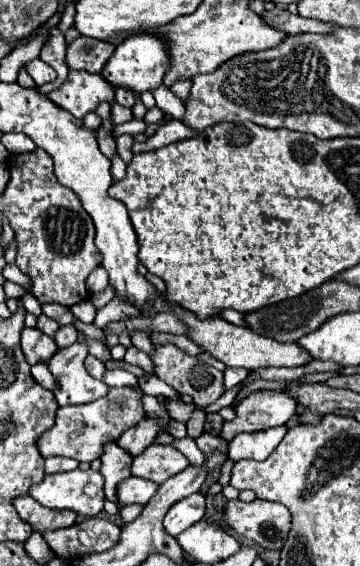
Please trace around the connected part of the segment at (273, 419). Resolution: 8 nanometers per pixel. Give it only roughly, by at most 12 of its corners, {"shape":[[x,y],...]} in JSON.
{"shape":[[257,390],[233,406],[235,420],[219,436],[283,426],[295,400],[283,392]]}

